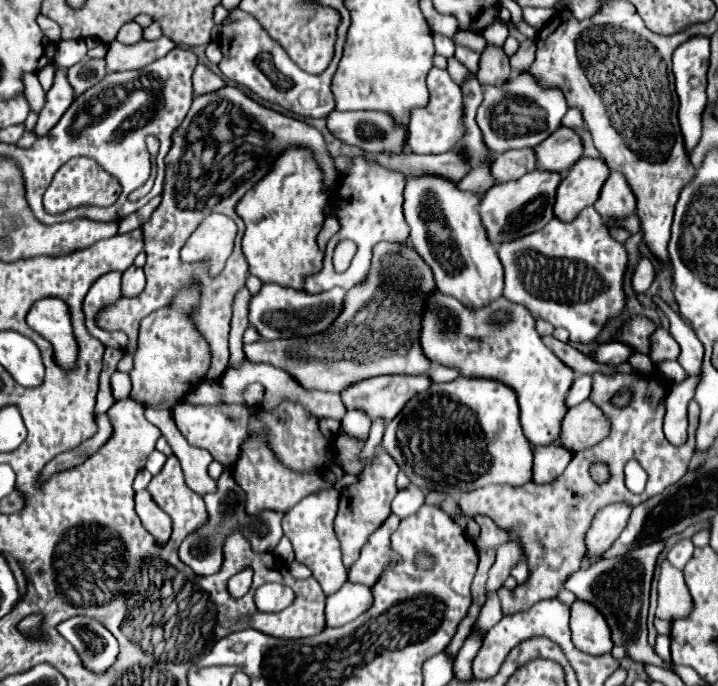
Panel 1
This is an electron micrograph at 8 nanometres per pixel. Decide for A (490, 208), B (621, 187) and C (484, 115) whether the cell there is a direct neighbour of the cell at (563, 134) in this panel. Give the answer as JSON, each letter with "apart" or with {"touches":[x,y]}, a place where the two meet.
{"A":{"touches":[550,171]},"B":"apart","C":{"touches":[547,137]}}

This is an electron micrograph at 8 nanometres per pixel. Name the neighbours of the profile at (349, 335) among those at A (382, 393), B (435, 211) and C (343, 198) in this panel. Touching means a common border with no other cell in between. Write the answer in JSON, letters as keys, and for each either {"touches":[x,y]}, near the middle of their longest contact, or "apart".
{"A":{"touches":[382,375]},"B":{"touches":[426,262]},"C":{"touches":[372,257]}}

